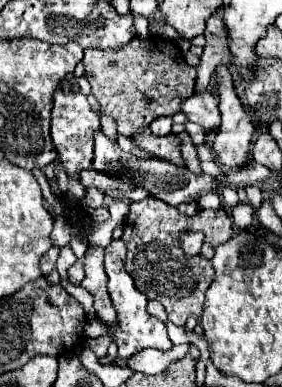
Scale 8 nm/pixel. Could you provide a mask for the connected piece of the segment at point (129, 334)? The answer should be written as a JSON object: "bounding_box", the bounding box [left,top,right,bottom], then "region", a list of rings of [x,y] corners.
{"bounding_box":[104,240,172,358],"region":[[[112,240],[108,246],[106,246],[106,256],[104,256],[104,268],[106,268],[106,274],[108,274],[108,292],[110,292],[110,298],[112,298],[112,304],[118,312],[118,330],[112,334],[114,342],[118,344],[118,354],[122,358],[130,358],[134,356],[136,352],[144,350],[144,348],[158,348],[158,350],[170,350],[172,348],[172,342],[168,338],[168,332],[166,332],[166,324],[160,322],[158,318],[150,316],[146,312],[146,296],[142,292],[136,290],[130,274],[126,272],[124,268],[124,262],[126,262],[126,244],[122,240]]]}

